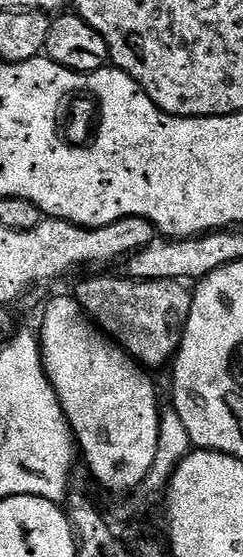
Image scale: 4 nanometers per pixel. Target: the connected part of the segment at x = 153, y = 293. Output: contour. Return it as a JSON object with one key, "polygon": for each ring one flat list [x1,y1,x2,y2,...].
{"polygon":[[129,276,122,278,86,278,75,290,73,297,77,298,87,316,90,317,109,337,113,338,126,353,142,363,147,368,162,366,171,361,182,345,182,334,186,331,190,315,190,299,192,290,189,285,172,280,156,280,155,282,140,282]]}

